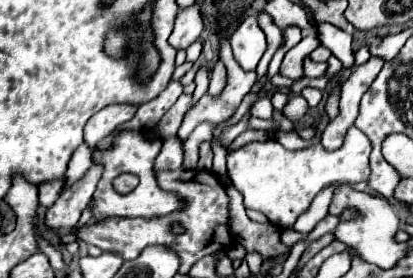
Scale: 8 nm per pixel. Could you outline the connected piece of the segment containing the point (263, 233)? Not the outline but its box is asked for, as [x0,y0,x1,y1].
[229,193,287,257]

